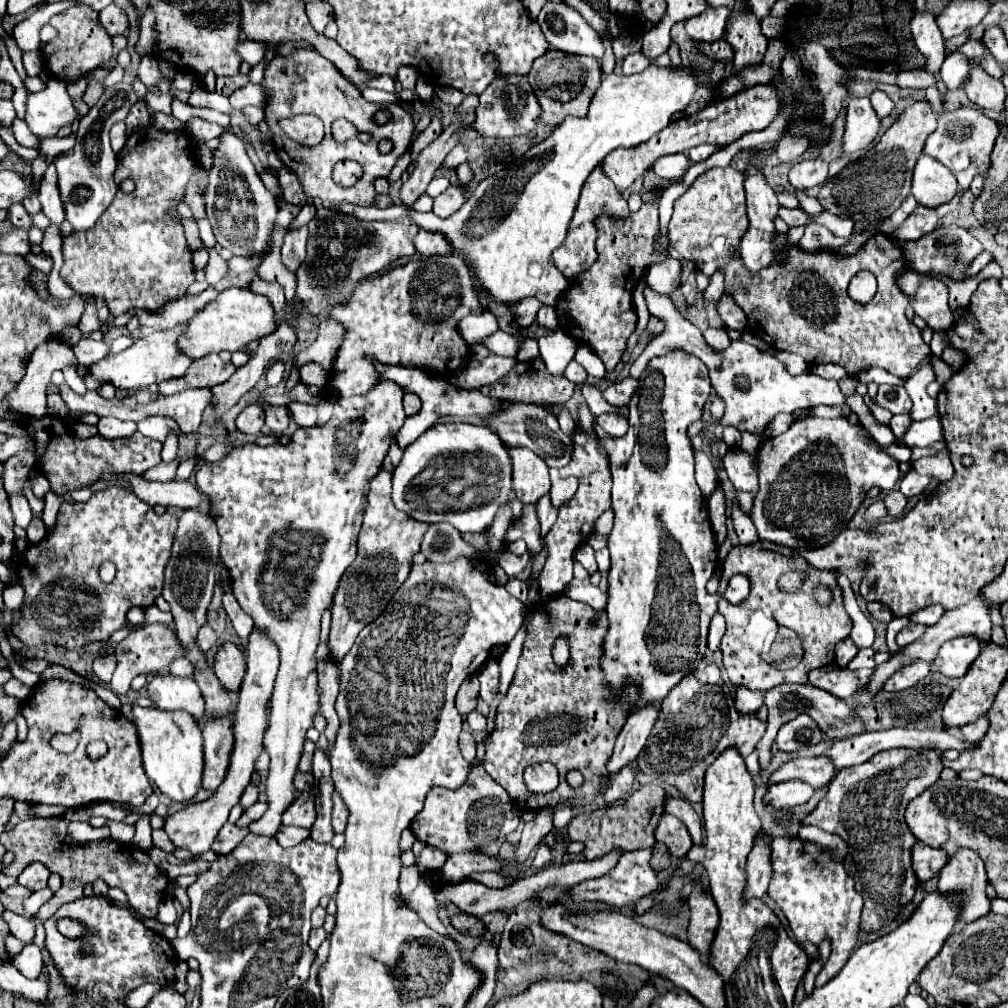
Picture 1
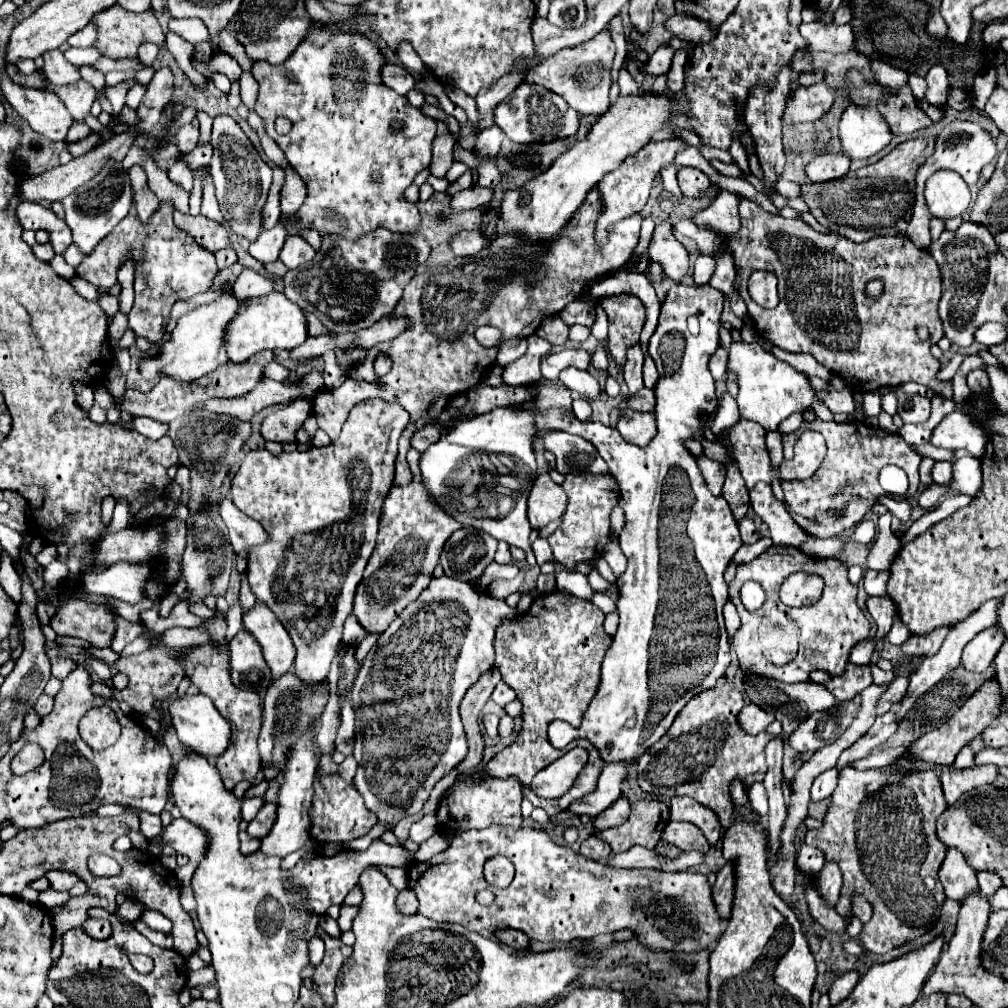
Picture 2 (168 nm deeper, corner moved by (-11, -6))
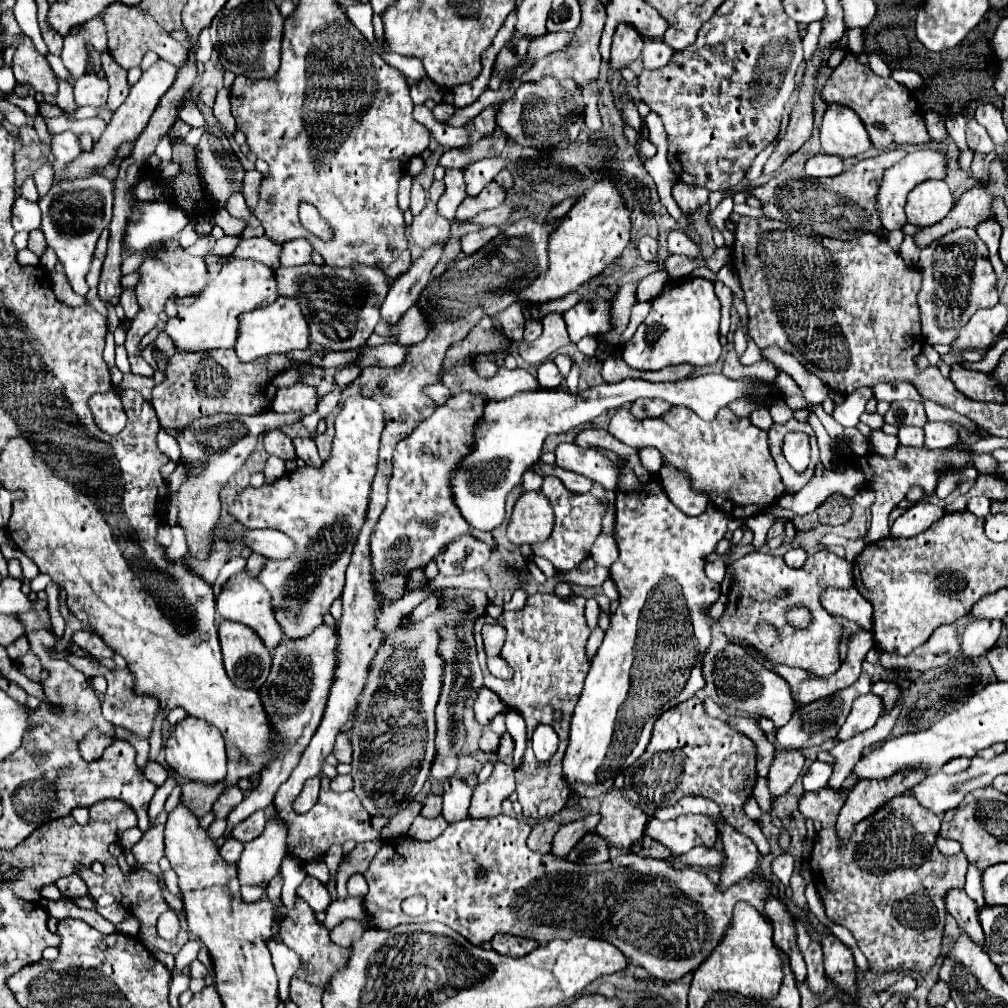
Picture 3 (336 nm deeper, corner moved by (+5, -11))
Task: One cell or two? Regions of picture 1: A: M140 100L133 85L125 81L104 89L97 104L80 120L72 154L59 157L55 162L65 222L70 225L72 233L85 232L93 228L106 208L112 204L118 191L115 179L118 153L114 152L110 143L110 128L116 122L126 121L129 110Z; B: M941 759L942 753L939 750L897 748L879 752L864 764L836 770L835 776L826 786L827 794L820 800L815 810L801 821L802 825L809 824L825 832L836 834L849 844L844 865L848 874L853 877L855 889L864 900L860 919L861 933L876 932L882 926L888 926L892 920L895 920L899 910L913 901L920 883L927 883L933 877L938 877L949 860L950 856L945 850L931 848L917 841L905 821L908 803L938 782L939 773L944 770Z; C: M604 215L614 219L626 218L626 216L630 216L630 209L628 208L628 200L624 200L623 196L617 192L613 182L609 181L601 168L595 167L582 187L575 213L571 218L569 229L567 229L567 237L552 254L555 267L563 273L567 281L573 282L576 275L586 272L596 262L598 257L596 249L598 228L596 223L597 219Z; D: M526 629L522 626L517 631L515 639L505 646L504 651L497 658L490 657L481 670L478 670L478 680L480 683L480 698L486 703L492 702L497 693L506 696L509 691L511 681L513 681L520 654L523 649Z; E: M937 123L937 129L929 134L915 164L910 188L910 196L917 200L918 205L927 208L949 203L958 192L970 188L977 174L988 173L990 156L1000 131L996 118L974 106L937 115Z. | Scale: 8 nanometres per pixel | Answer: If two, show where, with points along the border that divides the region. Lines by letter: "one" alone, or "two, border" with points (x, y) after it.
A: one
B: two, border (918, 841), (911, 851), (911, 864), (913, 873), (920, 882)
C: one
D: two, border (498, 658), (499, 675), (498, 692)
E: two, border (922, 155), (933, 156), (940, 161), (952, 173), (961, 189)

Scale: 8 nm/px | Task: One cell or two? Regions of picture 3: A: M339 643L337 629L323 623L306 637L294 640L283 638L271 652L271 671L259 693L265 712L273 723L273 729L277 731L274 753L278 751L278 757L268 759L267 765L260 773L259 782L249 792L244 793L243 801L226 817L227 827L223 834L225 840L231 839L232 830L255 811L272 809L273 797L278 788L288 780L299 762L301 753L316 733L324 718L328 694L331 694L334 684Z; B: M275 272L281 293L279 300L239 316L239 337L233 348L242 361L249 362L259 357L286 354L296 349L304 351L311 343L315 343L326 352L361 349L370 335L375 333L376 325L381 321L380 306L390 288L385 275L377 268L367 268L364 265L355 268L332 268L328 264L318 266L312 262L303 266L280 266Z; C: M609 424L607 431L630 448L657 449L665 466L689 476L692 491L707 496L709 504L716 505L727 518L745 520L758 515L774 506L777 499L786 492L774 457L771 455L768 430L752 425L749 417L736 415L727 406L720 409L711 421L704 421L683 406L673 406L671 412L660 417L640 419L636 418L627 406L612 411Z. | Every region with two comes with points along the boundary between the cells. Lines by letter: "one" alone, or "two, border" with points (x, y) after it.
A: one
B: two, border (281, 296), (294, 296), (299, 301), (299, 307), (306, 317), (311, 342)
C: one

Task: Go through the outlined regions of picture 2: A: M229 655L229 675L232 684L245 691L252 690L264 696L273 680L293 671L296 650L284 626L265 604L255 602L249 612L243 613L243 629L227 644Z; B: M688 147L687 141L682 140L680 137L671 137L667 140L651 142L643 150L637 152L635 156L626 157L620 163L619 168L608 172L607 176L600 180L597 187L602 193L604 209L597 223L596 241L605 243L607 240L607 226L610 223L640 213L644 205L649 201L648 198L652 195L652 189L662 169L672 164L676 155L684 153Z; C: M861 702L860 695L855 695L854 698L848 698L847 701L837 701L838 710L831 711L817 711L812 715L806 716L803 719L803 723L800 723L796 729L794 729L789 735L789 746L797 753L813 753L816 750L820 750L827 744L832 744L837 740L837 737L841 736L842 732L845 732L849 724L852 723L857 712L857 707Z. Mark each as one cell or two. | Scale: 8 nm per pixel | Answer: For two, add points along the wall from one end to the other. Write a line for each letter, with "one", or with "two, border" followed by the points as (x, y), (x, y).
A: two, border (243, 629), (259, 646), (264, 662), (273, 679)
B: one
C: one

